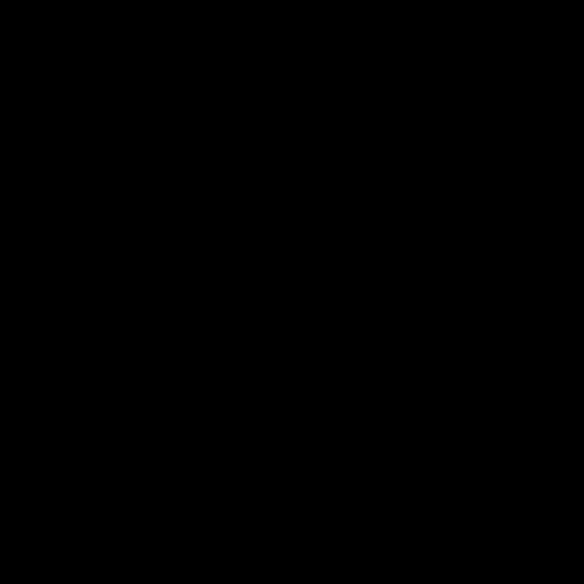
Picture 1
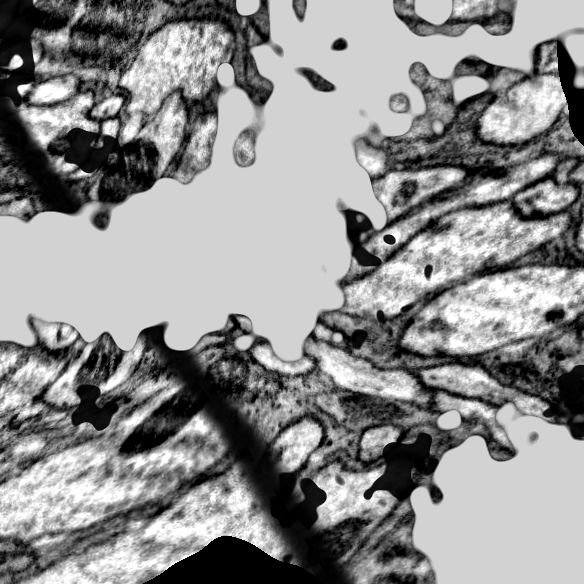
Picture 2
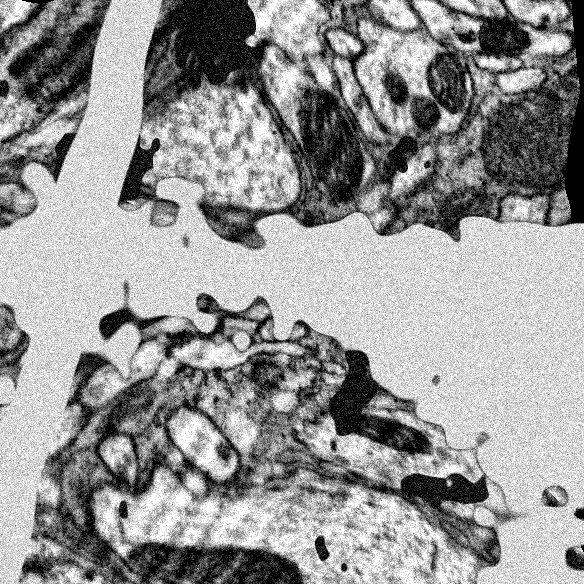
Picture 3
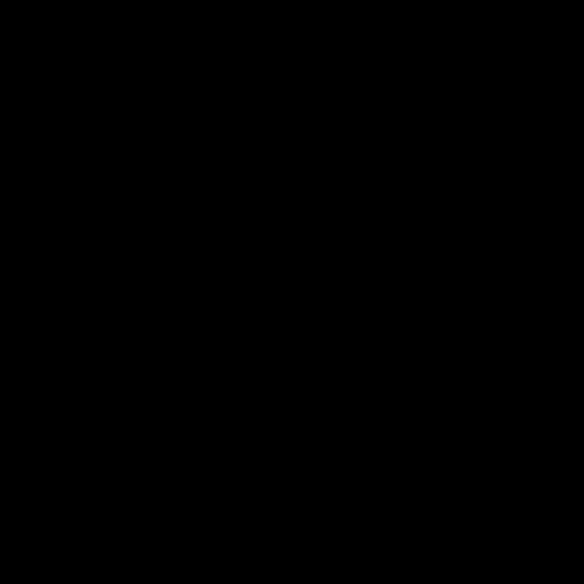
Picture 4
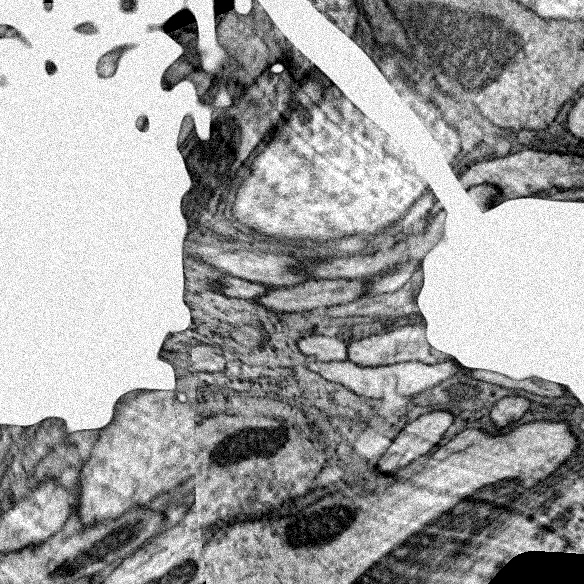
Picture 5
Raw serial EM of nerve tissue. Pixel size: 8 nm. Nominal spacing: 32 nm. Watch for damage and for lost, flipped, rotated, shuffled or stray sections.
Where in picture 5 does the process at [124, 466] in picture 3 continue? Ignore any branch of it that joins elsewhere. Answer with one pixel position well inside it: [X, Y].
[509, 409]

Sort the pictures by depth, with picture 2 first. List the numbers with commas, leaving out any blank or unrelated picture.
2, 3, 5

